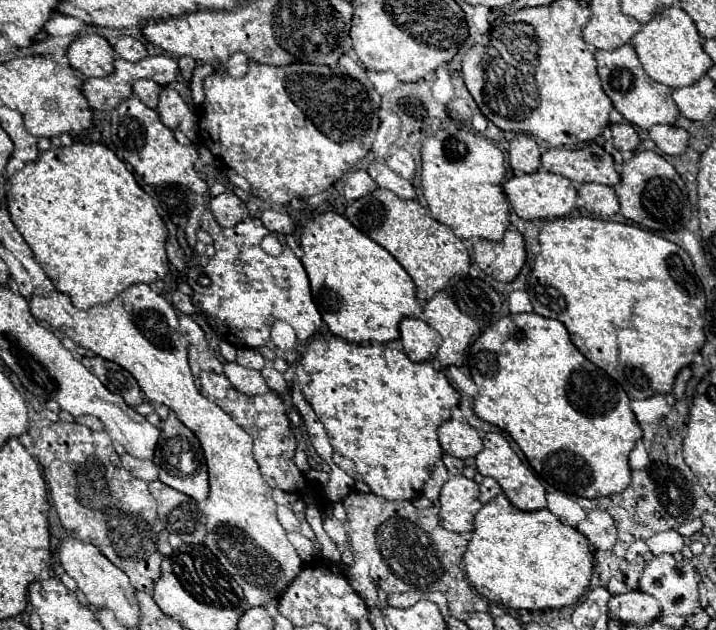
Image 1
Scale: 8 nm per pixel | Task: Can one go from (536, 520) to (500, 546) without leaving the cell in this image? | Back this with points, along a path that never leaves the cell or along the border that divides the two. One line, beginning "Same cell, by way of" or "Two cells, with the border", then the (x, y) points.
Same cell, by way of (520, 541)

